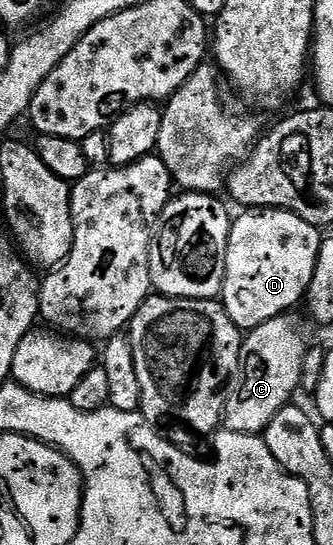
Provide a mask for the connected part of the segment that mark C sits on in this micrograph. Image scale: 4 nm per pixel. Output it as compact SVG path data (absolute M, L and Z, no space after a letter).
M294 314L278 315L276 319L265 321L265 325L257 325L255 330L246 332L239 372L229 384L227 391L227 410L225 412L225 427L228 431L245 433L246 435L263 435L267 426L281 409L295 399L295 391L300 390L301 369L309 346L309 340L303 336Z

